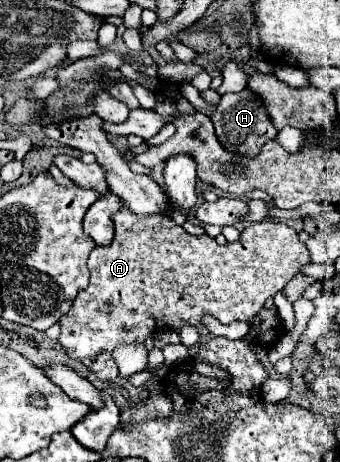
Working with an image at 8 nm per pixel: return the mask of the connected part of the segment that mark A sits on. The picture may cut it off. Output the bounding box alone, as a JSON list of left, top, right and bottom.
[58,207,310,381]

